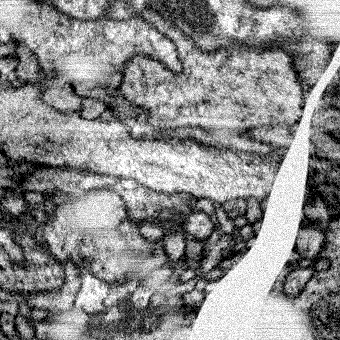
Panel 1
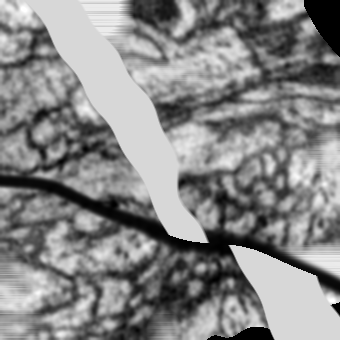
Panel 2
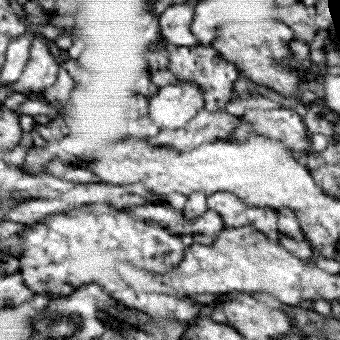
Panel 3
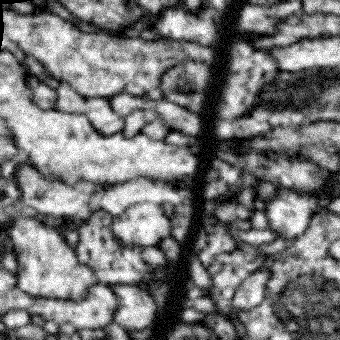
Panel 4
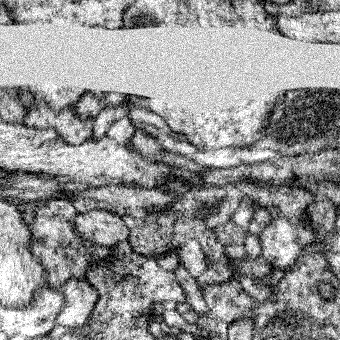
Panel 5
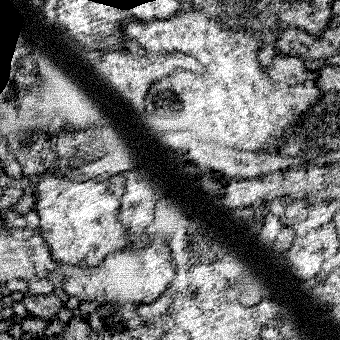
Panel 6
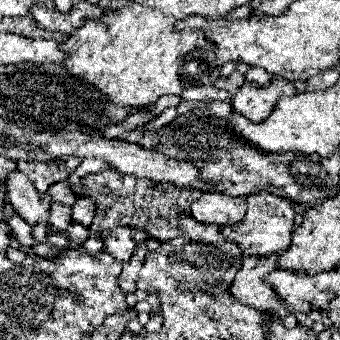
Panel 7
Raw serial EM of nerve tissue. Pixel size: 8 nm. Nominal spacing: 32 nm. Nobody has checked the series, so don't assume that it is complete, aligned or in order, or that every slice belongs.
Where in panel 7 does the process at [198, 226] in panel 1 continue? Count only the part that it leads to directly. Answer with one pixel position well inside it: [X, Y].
[120, 244]

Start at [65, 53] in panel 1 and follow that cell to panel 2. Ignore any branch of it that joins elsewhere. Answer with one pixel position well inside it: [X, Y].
[11, 97]

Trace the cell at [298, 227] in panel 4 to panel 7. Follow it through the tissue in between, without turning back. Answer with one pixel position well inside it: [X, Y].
[32, 206]

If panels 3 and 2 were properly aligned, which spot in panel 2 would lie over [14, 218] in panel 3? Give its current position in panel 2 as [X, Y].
[268, 84]

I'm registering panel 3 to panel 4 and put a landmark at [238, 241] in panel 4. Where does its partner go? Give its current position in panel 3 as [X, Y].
[41, 101]

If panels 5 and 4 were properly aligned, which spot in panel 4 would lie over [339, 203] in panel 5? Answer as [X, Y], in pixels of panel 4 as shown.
[337, 165]

